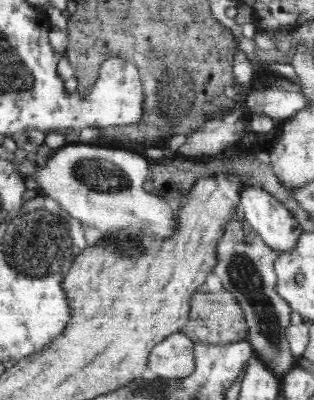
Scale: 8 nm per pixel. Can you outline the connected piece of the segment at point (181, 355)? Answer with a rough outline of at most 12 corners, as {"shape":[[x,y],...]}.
{"shape":[[181,330],[148,353],[147,371],[165,379],[195,369],[193,340]]}

